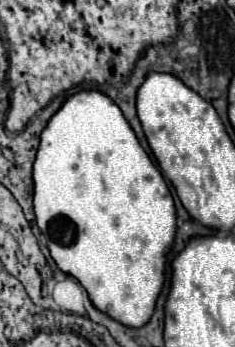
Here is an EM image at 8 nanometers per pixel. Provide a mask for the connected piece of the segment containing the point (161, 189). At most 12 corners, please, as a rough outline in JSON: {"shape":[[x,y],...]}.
{"shape":[[65,99],[33,163],[53,261],[127,327],[175,239],[117,103]]}

